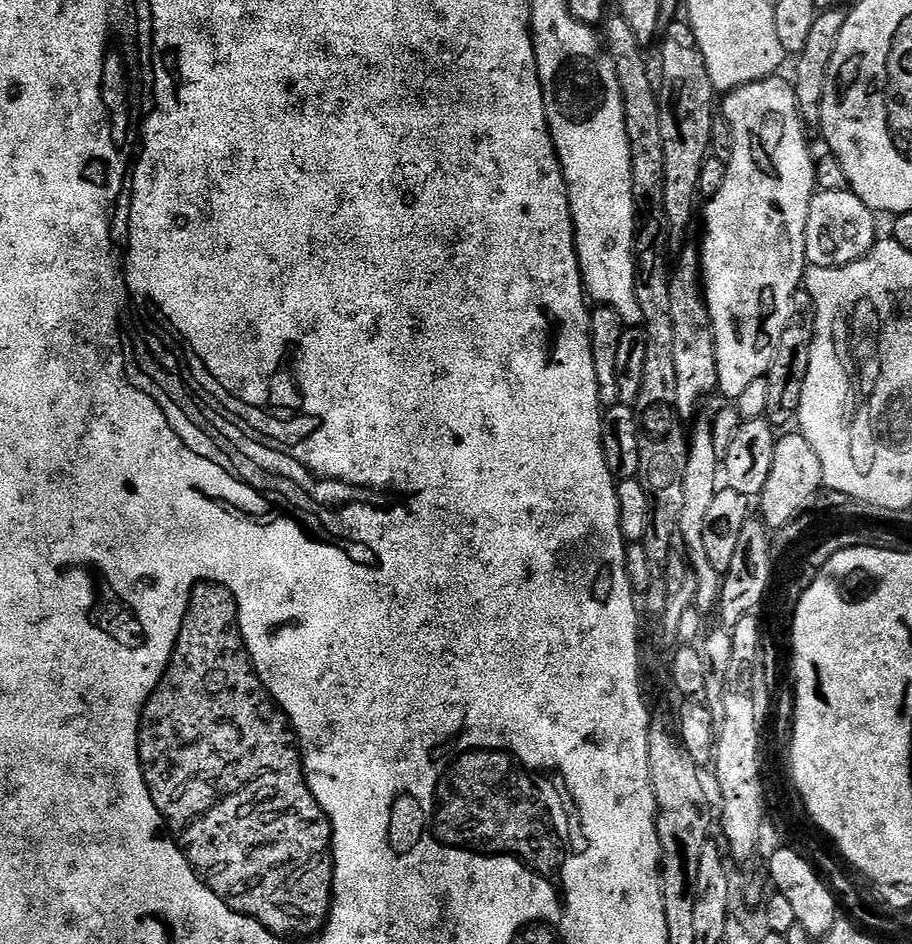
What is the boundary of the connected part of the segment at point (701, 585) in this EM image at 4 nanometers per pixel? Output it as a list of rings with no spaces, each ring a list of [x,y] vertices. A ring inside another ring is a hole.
[[[700,420],[696,424],[696,433],[691,433],[688,446],[688,461],[682,478],[682,510],[680,511],[680,527],[678,540],[686,553],[687,563],[690,565],[691,575],[697,584],[694,607],[701,614],[709,614],[718,606],[721,596],[722,576],[710,566],[710,558],[706,555],[706,545],[702,542],[702,529],[706,523],[706,510],[710,502],[714,502],[714,494],[718,491],[718,457],[714,450],[712,424],[707,420]],[[717,480],[717,484],[716,484]]]

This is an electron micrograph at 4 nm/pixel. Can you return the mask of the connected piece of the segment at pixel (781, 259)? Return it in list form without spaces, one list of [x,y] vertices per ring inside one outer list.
[[[783,75],[768,76],[758,82],[750,82],[741,88],[735,88],[733,92],[723,97],[724,112],[722,119],[730,126],[732,131],[732,150],[727,157],[726,182],[722,182],[722,190],[714,194],[707,201],[704,208],[704,245],[699,245],[700,270],[704,286],[704,302],[708,306],[708,317],[712,323],[712,337],[716,347],[716,361],[718,362],[718,392],[724,395],[728,402],[735,402],[738,394],[755,382],[758,378],[767,376],[768,367],[772,365],[772,359],[776,353],[778,342],[782,338],[784,328],[789,322],[788,303],[792,295],[801,287],[802,281],[810,267],[806,254],[806,218],[810,210],[810,202],[816,187],[816,161],[813,149],[808,149],[808,140],[804,137],[806,125],[800,119],[800,111],[796,105],[796,90],[791,83],[783,80]]]

